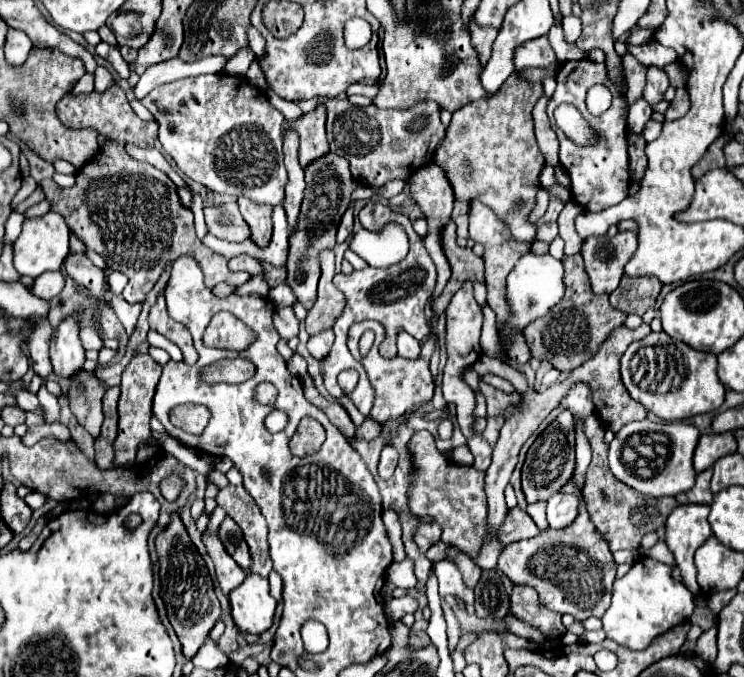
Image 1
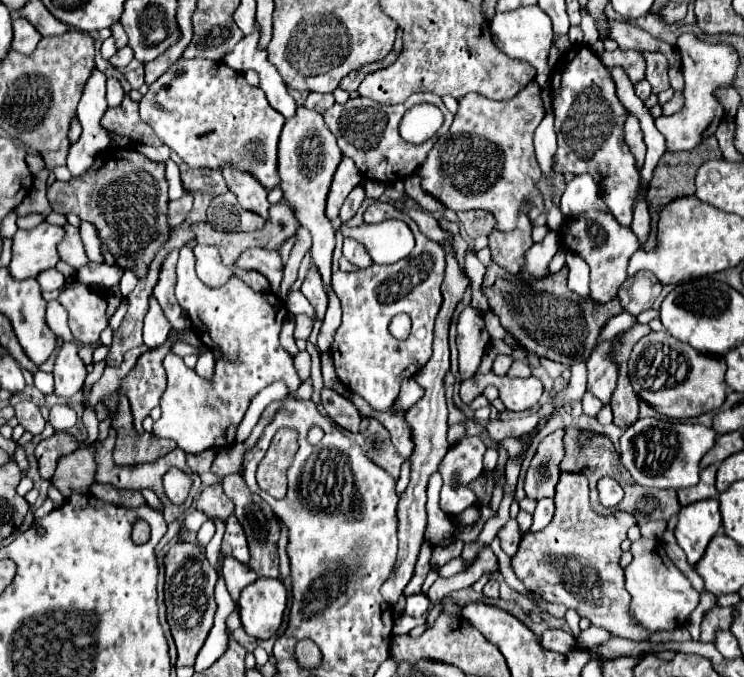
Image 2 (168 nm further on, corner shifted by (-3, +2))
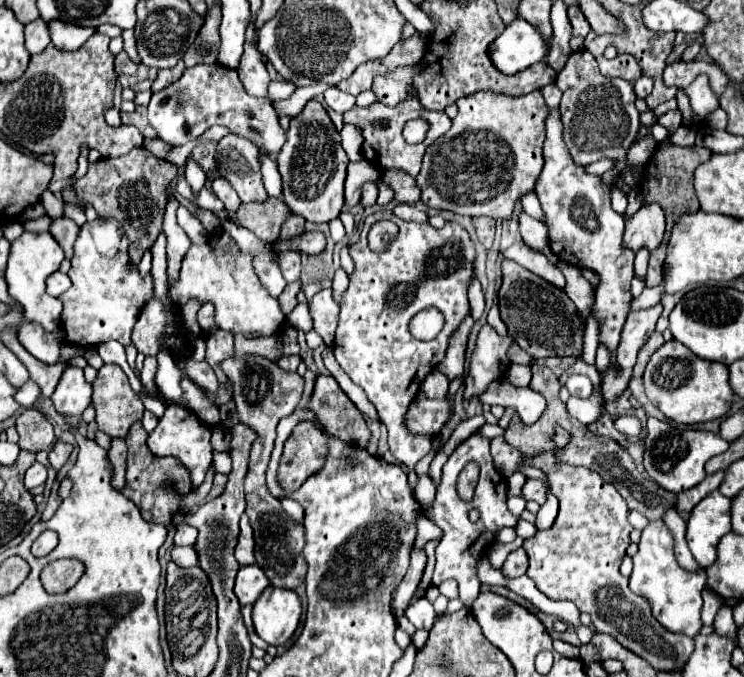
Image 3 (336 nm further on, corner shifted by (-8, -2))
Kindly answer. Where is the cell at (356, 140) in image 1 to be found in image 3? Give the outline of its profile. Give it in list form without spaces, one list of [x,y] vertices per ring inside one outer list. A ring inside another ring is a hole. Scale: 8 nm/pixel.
[[[410,93],[402,103],[394,105],[394,107],[388,107],[388,105],[382,105],[382,103],[374,103],[366,109],[362,107],[352,107],[350,111],[344,113],[344,123],[354,123],[356,127],[360,127],[362,131],[362,137],[364,137],[364,143],[362,143],[362,153],[366,157],[368,163],[372,163],[376,169],[380,171],[386,171],[386,169],[404,169],[408,171],[410,175],[418,175],[420,171],[420,165],[422,165],[422,155],[426,151],[426,147],[438,139],[440,135],[444,135],[448,129],[450,129],[450,119],[444,111],[428,111],[424,109],[420,103],[418,103],[418,97],[414,93]],[[422,117],[424,121],[428,121],[430,129],[426,133],[426,139],[418,145],[410,145],[404,141],[402,137],[402,129],[406,125],[406,121],[410,119],[418,119]]]

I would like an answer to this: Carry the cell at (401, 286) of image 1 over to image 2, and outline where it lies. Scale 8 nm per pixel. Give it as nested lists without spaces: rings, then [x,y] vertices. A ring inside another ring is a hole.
[[[373,201],[365,209],[365,223],[381,223],[385,219],[405,221],[415,235],[415,249],[393,265],[371,265],[353,273],[333,273],[333,291],[337,293],[343,309],[343,321],[331,345],[335,371],[341,383],[349,391],[361,395],[375,411],[385,411],[385,407],[391,407],[399,393],[401,379],[413,377],[431,359],[433,321],[441,307],[439,287],[445,273],[443,247],[427,239],[407,213],[383,201]],[[397,313],[407,313],[413,321],[407,341],[397,341],[387,331],[391,317]]]

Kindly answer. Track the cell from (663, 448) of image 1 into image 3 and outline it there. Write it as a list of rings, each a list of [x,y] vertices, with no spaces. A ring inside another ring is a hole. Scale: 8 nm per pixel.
[[[648,417],[646,425],[646,447],[644,447],[644,467],[662,489],[680,493],[686,491],[694,485],[698,485],[706,473],[704,473],[704,463],[712,459],[714,455],[720,455],[722,451],[728,449],[728,441],[724,441],[720,435],[710,433],[710,431],[694,431],[694,429],[678,429],[670,423],[658,421],[656,417]]]

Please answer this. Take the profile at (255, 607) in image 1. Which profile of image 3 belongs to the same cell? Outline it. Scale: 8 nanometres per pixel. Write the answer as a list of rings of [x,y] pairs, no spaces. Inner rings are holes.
[[[266,587],[262,597],[254,603],[252,621],[256,633],[268,645],[286,645],[294,635],[302,615],[302,603],[296,591]]]

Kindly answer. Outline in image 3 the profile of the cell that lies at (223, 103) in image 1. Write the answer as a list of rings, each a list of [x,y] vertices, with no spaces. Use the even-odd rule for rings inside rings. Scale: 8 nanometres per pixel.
[[[218,63],[186,69],[176,83],[158,93],[152,93],[152,99],[148,103],[148,121],[156,129],[156,133],[170,145],[184,145],[188,141],[194,141],[212,125],[230,127],[232,133],[254,141],[270,155],[278,155],[286,141],[286,133],[278,123],[272,103],[268,99],[248,95],[242,81],[238,79],[236,69],[226,69]]]

